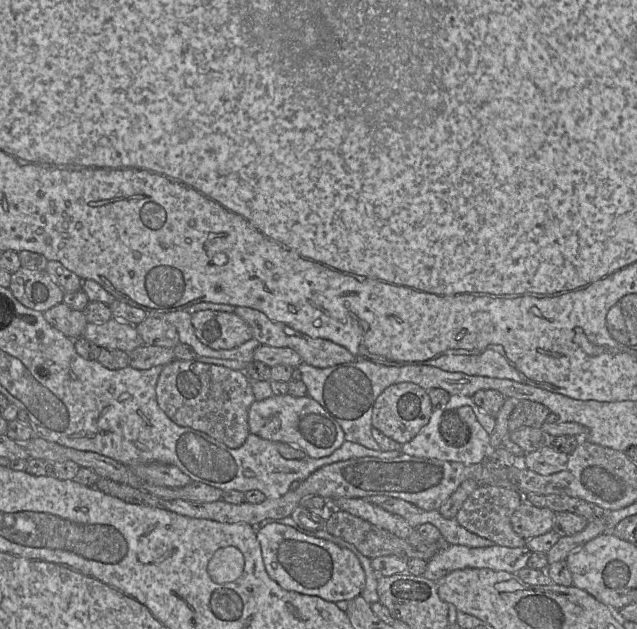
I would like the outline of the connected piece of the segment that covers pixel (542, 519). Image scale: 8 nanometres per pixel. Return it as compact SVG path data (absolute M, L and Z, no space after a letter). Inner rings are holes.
M523 499L513 513L511 524L513 530L528 540L552 530L555 512L548 508L538 508Z

